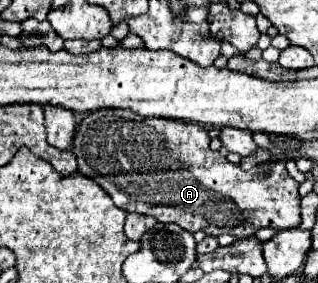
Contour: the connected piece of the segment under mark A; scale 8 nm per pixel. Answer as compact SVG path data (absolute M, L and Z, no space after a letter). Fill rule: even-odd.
M98 109L82 119L72 153L78 157L80 173L96 181L114 199L116 207L128 213L154 215L158 223L176 223L190 233L204 231L214 237L230 233L236 239L246 239L262 227L282 231L300 227L302 221L298 183L288 175L282 161L270 165L272 173L268 177L260 173L260 167L244 171L240 165L230 163L218 151L210 149L208 131L202 125L164 119L134 121L126 119L122 109Z

